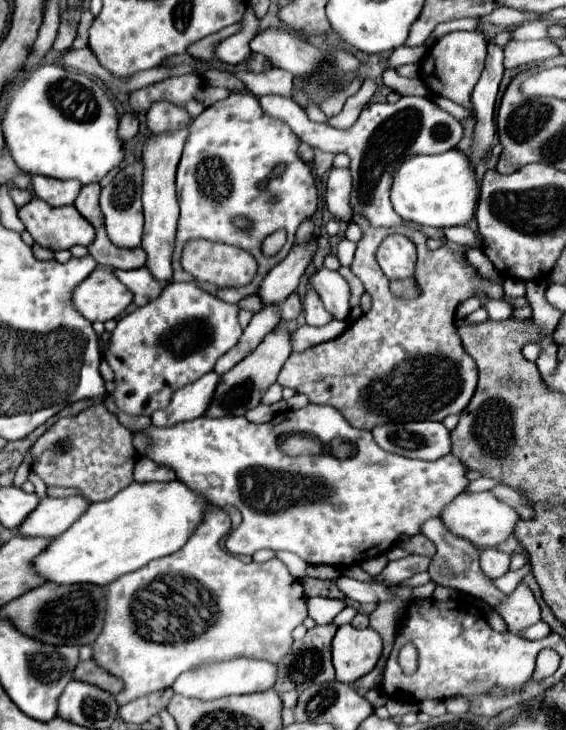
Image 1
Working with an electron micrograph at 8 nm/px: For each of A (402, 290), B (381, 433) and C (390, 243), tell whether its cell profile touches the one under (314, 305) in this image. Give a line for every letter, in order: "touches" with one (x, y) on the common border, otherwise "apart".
A: apart
B: apart
C: apart

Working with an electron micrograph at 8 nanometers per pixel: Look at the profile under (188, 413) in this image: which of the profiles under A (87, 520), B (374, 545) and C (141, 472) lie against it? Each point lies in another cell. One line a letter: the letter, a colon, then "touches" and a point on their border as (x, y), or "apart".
A: apart
B: touches (176, 423)
C: apart

